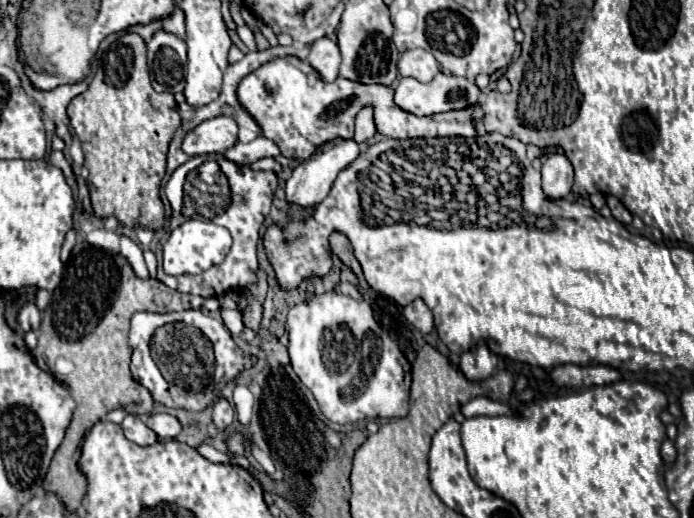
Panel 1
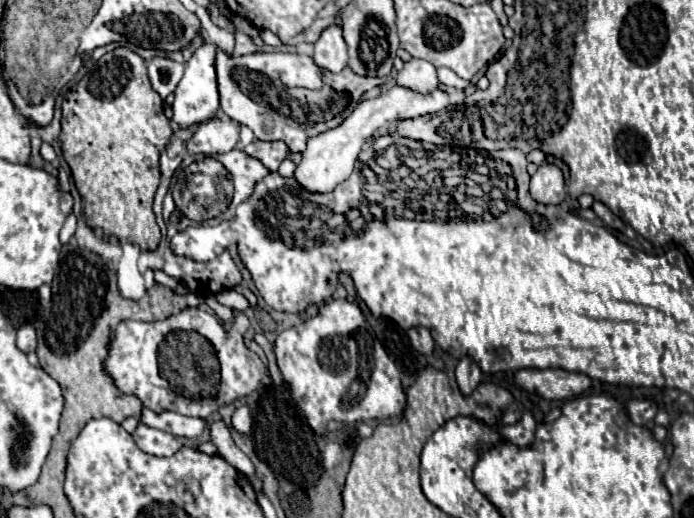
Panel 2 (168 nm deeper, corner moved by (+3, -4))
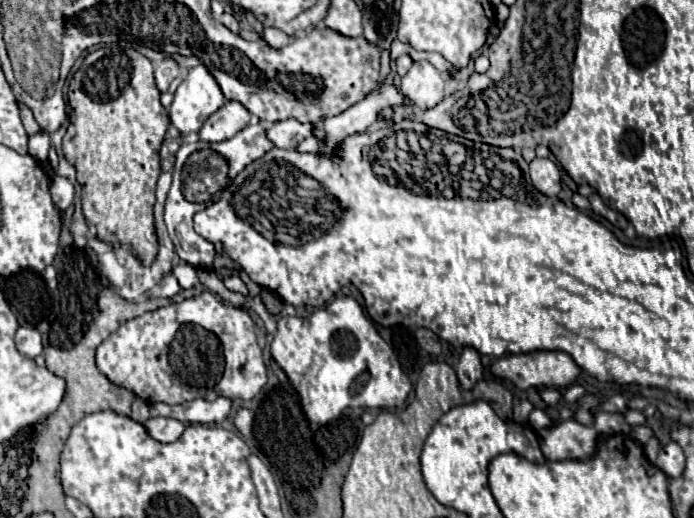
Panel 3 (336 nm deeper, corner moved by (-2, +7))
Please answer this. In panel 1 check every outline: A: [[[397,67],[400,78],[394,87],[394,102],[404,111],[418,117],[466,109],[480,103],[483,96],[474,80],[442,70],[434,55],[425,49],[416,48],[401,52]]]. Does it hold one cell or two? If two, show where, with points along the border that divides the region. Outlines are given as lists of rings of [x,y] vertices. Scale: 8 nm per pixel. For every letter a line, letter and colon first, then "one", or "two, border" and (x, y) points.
A: two, border (441, 70), (427, 82), (422, 82), (412, 76), (400, 77)

